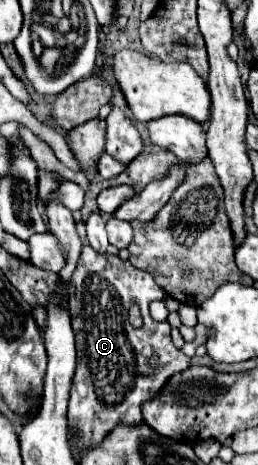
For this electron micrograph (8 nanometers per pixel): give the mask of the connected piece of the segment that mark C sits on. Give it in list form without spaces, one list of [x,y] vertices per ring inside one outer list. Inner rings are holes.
[[[83,246],[77,270],[73,274],[73,282],[69,286],[69,310],[77,340],[77,368],[69,398],[69,432],[77,432],[85,444],[99,442],[101,438],[105,438],[109,428],[113,428],[117,422],[143,422],[141,402],[153,398],[157,390],[161,390],[165,378],[173,376],[173,372],[189,368],[191,360],[173,346],[169,322],[155,322],[149,316],[149,304],[153,300],[163,298],[165,292],[155,284],[153,276],[145,270],[135,268],[129,260],[121,260],[115,254],[99,254],[91,246]],[[131,304],[137,304],[141,310],[141,328],[133,328],[129,322]]]

